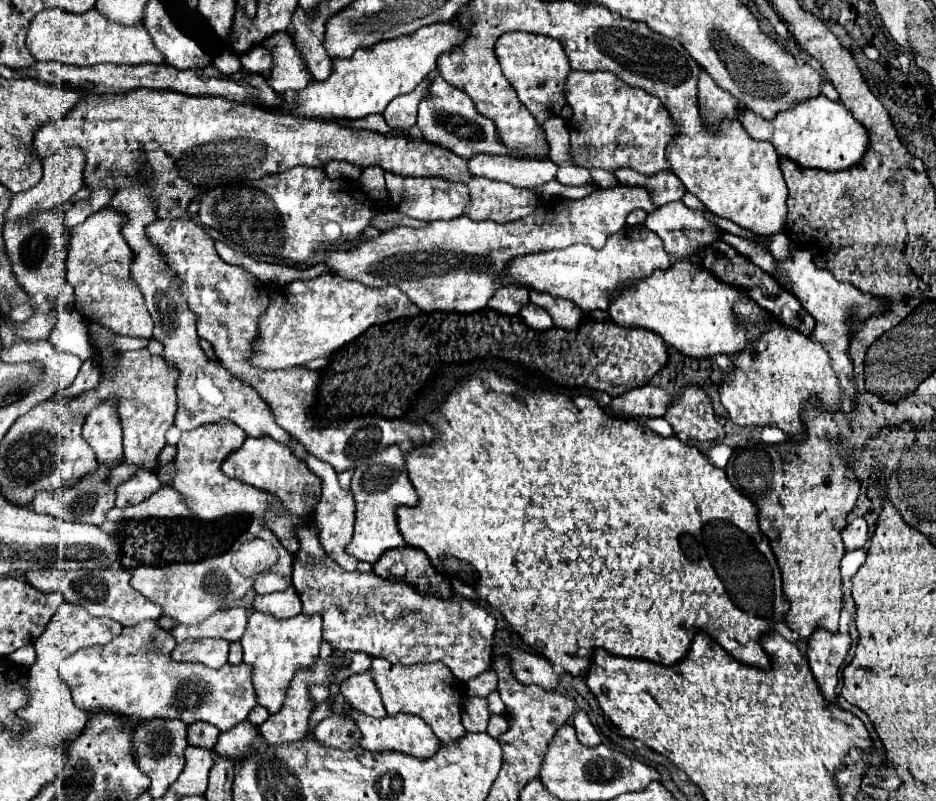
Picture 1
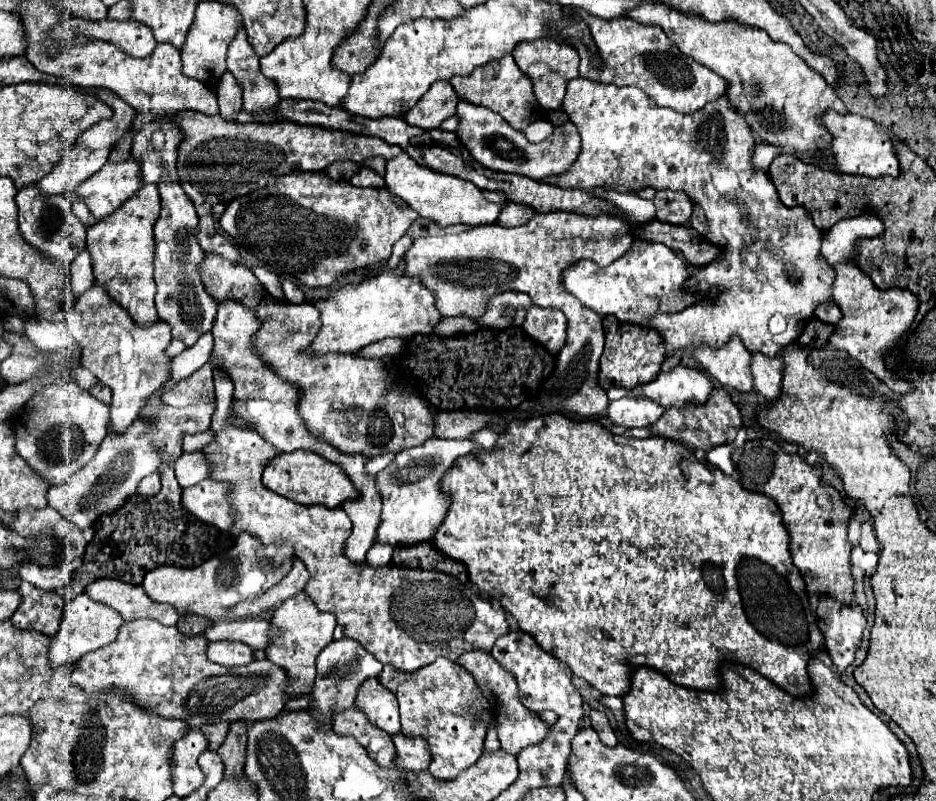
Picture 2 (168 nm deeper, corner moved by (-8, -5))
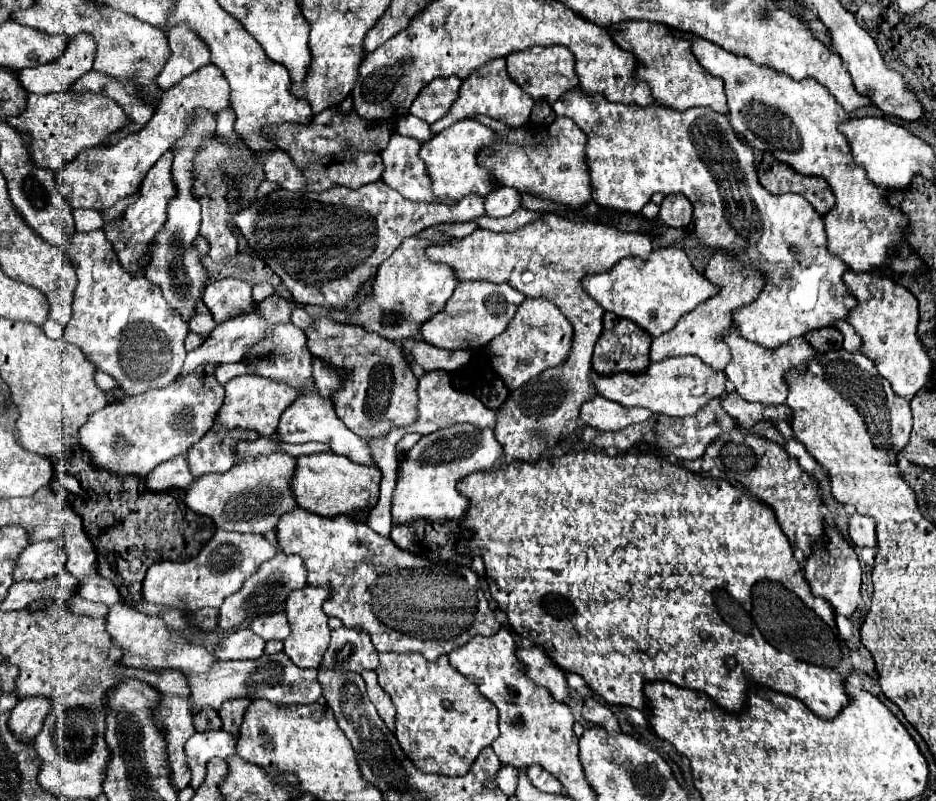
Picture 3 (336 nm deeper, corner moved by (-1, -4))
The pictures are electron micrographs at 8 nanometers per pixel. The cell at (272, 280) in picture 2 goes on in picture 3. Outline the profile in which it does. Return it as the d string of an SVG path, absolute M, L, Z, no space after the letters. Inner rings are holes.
M294 308L294 318L292 318L292 324L298 326L300 330L306 330L310 324L312 324L312 318L302 310L302 308Z

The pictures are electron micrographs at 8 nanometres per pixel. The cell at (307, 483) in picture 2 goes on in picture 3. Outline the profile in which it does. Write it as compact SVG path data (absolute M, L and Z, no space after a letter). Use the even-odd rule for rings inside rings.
M310 454L300 456L296 466L296 476L292 480L292 492L296 494L298 506L320 516L354 514L360 510L370 510L378 502L382 472L378 466L364 466L350 462L348 458L336 454Z

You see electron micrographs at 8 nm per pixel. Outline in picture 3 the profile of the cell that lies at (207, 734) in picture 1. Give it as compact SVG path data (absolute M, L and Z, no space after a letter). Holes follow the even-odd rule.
M204 706L196 716L194 716L194 726L198 732L208 732L208 730L220 730L222 728L222 720L218 716L218 712L210 706Z

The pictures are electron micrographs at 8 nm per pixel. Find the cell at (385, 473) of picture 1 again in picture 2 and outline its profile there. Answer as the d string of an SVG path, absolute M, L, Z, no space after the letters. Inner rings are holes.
M433 437L425 445L405 449L377 473L377 491L383 501L381 523L377 527L375 543L389 543L391 547L409 547L421 541L429 541L433 531L445 519L449 497L441 493L439 479L455 463L457 457L475 453L481 447L469 439L439 439Z

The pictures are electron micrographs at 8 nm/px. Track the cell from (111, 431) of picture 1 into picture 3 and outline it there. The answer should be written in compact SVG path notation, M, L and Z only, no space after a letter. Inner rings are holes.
M102 228L90 232L74 230L70 240L64 244L64 250L72 260L78 276L78 286L72 304L74 316L66 326L64 338L80 346L84 354L98 366L98 370L114 376L126 394L140 394L146 392L150 386L170 384L180 374L186 358L184 340L190 332L188 322L184 322L180 314L174 314L168 308L166 300L162 298L162 292L154 282L150 282L144 274L132 274L120 266L112 242L106 238Z

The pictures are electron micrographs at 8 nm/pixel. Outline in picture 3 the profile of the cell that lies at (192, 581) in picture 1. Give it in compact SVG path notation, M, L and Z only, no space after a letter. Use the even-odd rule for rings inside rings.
M218 530L212 540L186 562L160 562L150 566L144 582L144 600L158 606L178 606L188 612L204 606L220 608L222 600L240 590L242 582L258 566L276 554L276 544L262 534L242 534Z

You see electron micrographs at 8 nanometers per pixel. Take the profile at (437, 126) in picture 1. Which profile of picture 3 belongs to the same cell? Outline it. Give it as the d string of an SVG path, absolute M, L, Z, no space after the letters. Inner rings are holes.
M558 116L556 122L550 124L548 134L550 138L546 140L546 146L534 146L534 150L518 150L518 146L510 146L510 150L486 158L486 166L494 166L494 174L498 174L506 186L578 210L592 202L590 168L586 164L586 134L566 116Z

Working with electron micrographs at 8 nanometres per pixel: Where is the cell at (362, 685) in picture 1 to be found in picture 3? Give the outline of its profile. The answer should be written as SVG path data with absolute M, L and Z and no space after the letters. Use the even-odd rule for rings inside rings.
M366 670L366 672L362 672L362 678L364 678L366 686L368 686L368 698L370 698L372 704L376 706L380 718L384 720L384 724L388 726L388 730L394 730L394 728L396 728L396 724L394 724L396 708L394 708L390 696L388 696L388 694L382 690L382 686L378 684L376 672L374 672L374 670Z

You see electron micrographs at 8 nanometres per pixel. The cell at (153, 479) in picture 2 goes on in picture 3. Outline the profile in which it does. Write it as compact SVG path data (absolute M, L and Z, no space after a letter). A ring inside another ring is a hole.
M176 456L172 460L162 462L160 466L156 466L148 478L146 478L146 486L150 490L166 490L166 488L186 488L194 482L194 474L188 468L188 460L184 456Z

